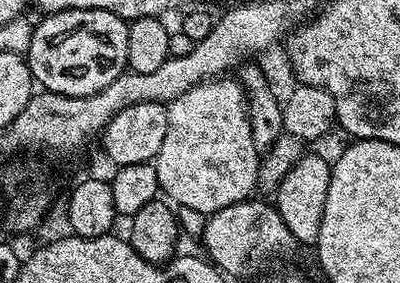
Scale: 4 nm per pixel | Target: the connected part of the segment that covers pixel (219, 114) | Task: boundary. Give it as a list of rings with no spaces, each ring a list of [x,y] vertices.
[[[215,78],[198,84],[168,105],[168,134],[154,157],[156,178],[161,195],[167,201],[175,200],[178,208],[196,210],[203,214],[219,212],[233,204],[251,199],[258,187],[260,150],[252,142],[250,114],[246,111],[246,94],[234,78]]]

